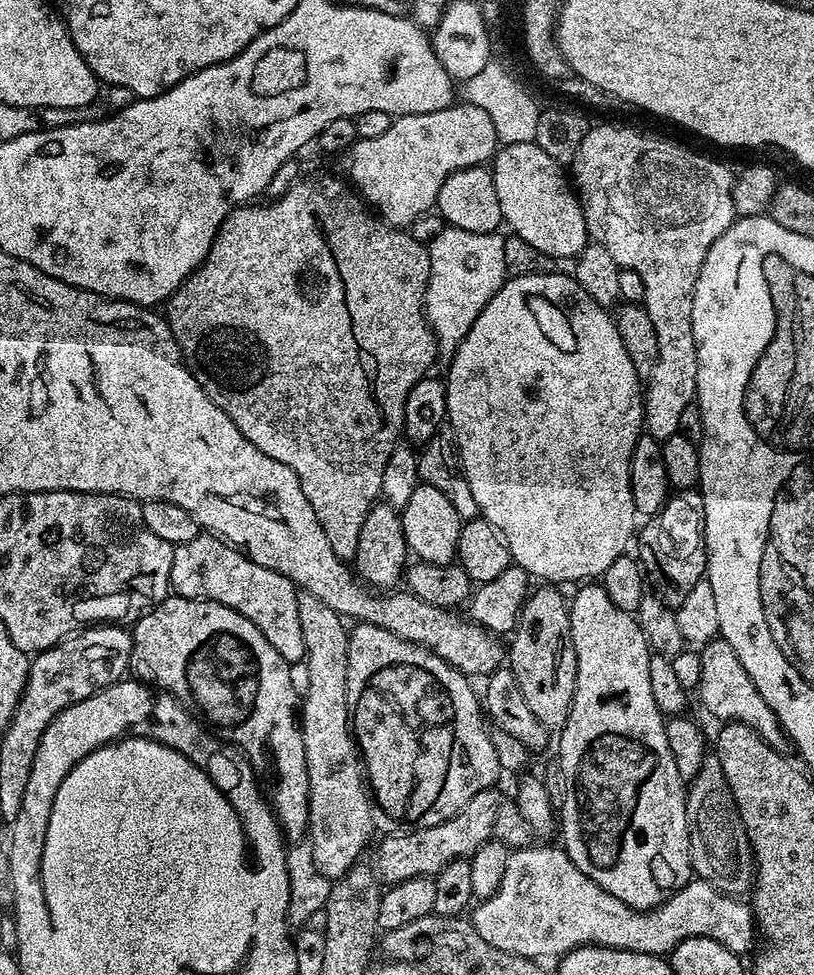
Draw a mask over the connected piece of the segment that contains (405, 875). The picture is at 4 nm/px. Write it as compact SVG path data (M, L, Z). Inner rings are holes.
M490 787L474 794L474 798L462 806L459 814L451 816L446 822L438 822L438 826L385 835L384 841L375 845L374 871L377 877L388 886L419 876L435 878L450 862L471 858L478 846L493 839L494 821L498 818L498 806L502 799L501 793L496 791L495 787Z

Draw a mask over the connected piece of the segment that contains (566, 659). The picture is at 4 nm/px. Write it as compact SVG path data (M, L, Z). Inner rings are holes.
M536 586L529 591L516 627L510 633L506 664L511 668L526 706L550 730L563 728L576 693L576 651L570 634L569 601L559 587ZM540 587L540 588L536 588Z

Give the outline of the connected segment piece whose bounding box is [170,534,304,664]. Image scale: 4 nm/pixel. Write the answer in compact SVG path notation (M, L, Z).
M201 534L185 544L172 549L174 562L170 566L170 588L177 596L191 600L213 600L222 606L230 606L238 614L250 618L258 630L282 654L289 664L304 660L302 626L298 626L297 587L282 574L258 566L243 551L233 548L218 536Z

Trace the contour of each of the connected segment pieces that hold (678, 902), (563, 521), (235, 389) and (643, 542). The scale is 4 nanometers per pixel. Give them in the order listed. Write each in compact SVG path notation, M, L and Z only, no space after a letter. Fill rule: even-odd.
M536 847L518 848L509 855L506 874L502 874L502 886L498 886L498 890L490 898L479 901L475 905L476 913L471 913L470 919L478 934L482 934L482 938L486 938L490 946L498 946L498 950L529 958L559 958L565 952L581 948L584 944L601 944L604 948L617 948L623 952L664 956L671 954L686 938L710 938L737 954L753 951L752 939L757 939L758 929L751 907L743 899L727 896L710 882L693 878L686 886L682 886L682 890L678 890L657 908L637 910L614 898L614 894L606 894L606 890L602 890L598 882L586 878L586 874L582 874L582 870L574 866L563 847Z
M540 270L516 274L511 278L505 279L504 285L496 291L494 298L490 298L490 302L486 302L482 314L478 314L478 318L474 320L474 326L470 326L466 338L462 338L462 342L456 347L455 352L451 353L449 360L452 361L448 364L448 376L446 375L446 387L444 390L446 406L448 407L446 420L447 423L452 425L456 435L456 450L460 454L460 467L464 470L466 482L470 482L470 491L474 494L474 502L478 502L480 516L491 522L500 531L504 541L507 542L508 549L512 555L512 564L518 568L525 568L528 571L529 577L536 579L537 576L540 579L537 581L551 582L556 586L564 586L567 580L588 582L593 578L603 577L606 566L610 566L610 562L614 562L614 558L625 555L629 551L630 545L634 540L634 533L638 528L638 513L632 501L632 491L630 490L630 458L634 454L634 446L638 442L638 438L644 428L642 381L640 375L634 370L634 362L630 362L630 354L626 354L626 346L618 334L618 326L616 325L613 313L609 309L603 308L598 302L594 302L594 298L590 298L590 294L586 294L586 290L582 290L582 286L571 275L563 276L560 272L540 272Z
M308 176L298 179L286 194L275 197L272 204L249 202L234 209L222 222L218 234L212 239L206 258L195 272L184 279L184 284L166 301L166 319L174 338L184 354L184 362L194 374L198 386L206 390L208 397L228 417L238 430L262 454L290 466L298 474L302 494L314 506L318 522L326 534L334 554L345 562L355 561L358 550L358 534L362 531L362 521L370 514L373 503L381 499L382 474L390 454L401 443L404 430L404 403L423 376L433 371L432 363L438 357L436 335L428 325L424 315L424 295L430 278L430 254L423 243L419 244L408 230L392 227L343 179L336 176Z
M676 490L653 516L639 525L634 552L665 608L682 606L690 590L705 579L708 551L704 548L704 496L698 490Z

